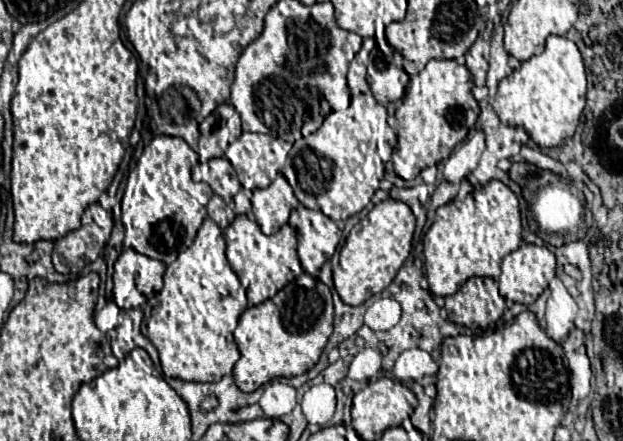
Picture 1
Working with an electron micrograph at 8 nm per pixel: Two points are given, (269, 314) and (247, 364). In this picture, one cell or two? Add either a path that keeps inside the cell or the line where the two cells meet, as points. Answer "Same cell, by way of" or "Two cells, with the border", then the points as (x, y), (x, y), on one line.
Same cell, by way of (255, 328), (252, 367)

